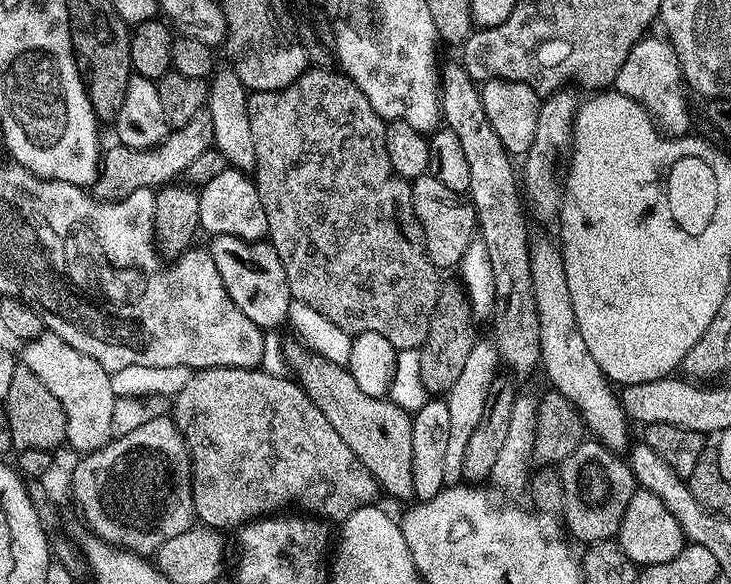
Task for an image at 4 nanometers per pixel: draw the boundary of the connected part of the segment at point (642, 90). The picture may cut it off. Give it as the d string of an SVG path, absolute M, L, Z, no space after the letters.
M645 35L643 40L639 40L630 50L626 62L622 62L622 70L618 70L618 78L614 85L615 91L622 93L626 98L634 98L647 109L667 135L689 135L692 112L688 109L689 93L686 91L680 59L670 39L663 35L652 35Z

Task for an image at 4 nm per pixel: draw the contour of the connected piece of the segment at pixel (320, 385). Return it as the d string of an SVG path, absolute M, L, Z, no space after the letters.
M303 346L291 349L287 361L291 369L296 370L295 377L314 406L326 414L326 422L338 430L338 438L346 442L358 462L374 477L376 488L396 500L411 501L414 497L414 470L410 458L412 416L391 399L362 394L347 367L332 364Z

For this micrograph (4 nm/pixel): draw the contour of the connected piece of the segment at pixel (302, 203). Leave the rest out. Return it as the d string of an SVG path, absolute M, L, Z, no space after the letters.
M309 67L290 86L269 92L252 92L248 97L248 113L250 130L254 133L254 179L264 211L266 236L278 258L282 258L282 270L286 270L286 282L292 291L293 300L301 300L307 306L313 307L323 318L328 318L352 336L361 336L367 332L382 334L382 338L386 338L390 346L399 351L423 348L432 315L438 306L442 272L434 266L434 262L430 262L426 254L424 231L414 214L412 185L403 180L390 164L390 154L386 152L386 122L376 113L374 106L370 106L370 98L366 98L366 94L362 94L362 90L358 90L356 83L345 76L343 71Z

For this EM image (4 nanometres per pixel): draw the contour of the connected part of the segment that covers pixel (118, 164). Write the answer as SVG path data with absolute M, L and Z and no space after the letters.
M201 110L194 114L194 118L190 118L190 122L186 122L186 126L169 131L168 137L154 148L128 148L122 143L113 143L113 148L103 149L96 178L90 188L91 195L109 204L134 194L134 190L155 190L171 184L177 178L183 177L188 167L201 154L206 154L208 148L213 147L213 134L214 126L210 122L210 114Z

